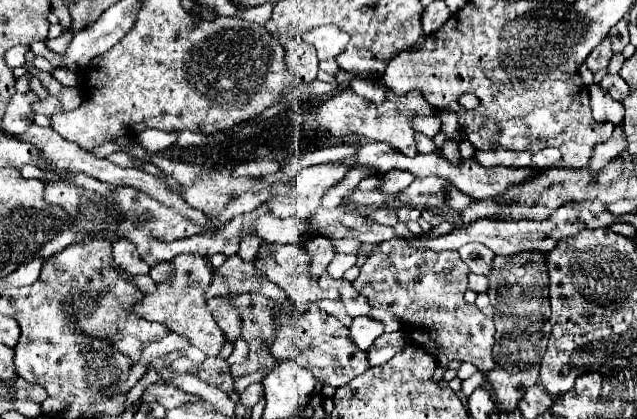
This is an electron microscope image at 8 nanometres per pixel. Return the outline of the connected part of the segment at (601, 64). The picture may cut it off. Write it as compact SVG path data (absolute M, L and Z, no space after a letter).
M606 38L606 40L602 40L602 44L598 44L592 52L590 52L590 56L586 58L586 66L588 66L588 70L594 74L594 72L598 72L598 70L604 70L606 66L608 66L608 62L610 62L610 58L612 58L612 48L610 48L610 38Z

